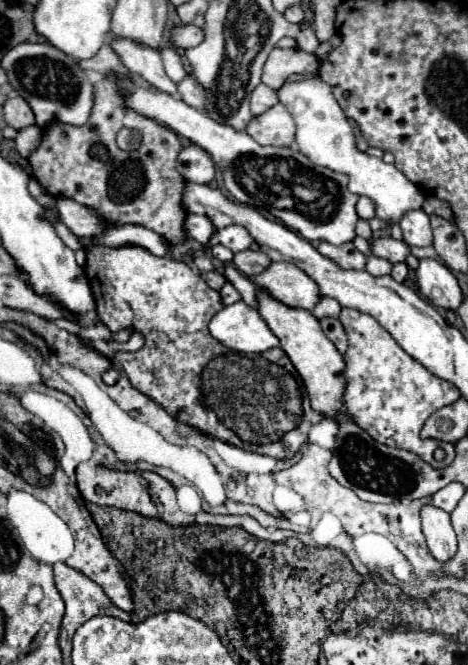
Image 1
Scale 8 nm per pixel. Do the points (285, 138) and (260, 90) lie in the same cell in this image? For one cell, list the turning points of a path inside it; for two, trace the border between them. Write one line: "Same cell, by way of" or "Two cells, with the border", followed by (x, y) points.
Two cells, with the border (254, 116), (261, 115), (261, 113), (264, 113), (267, 109), (280, 102)

